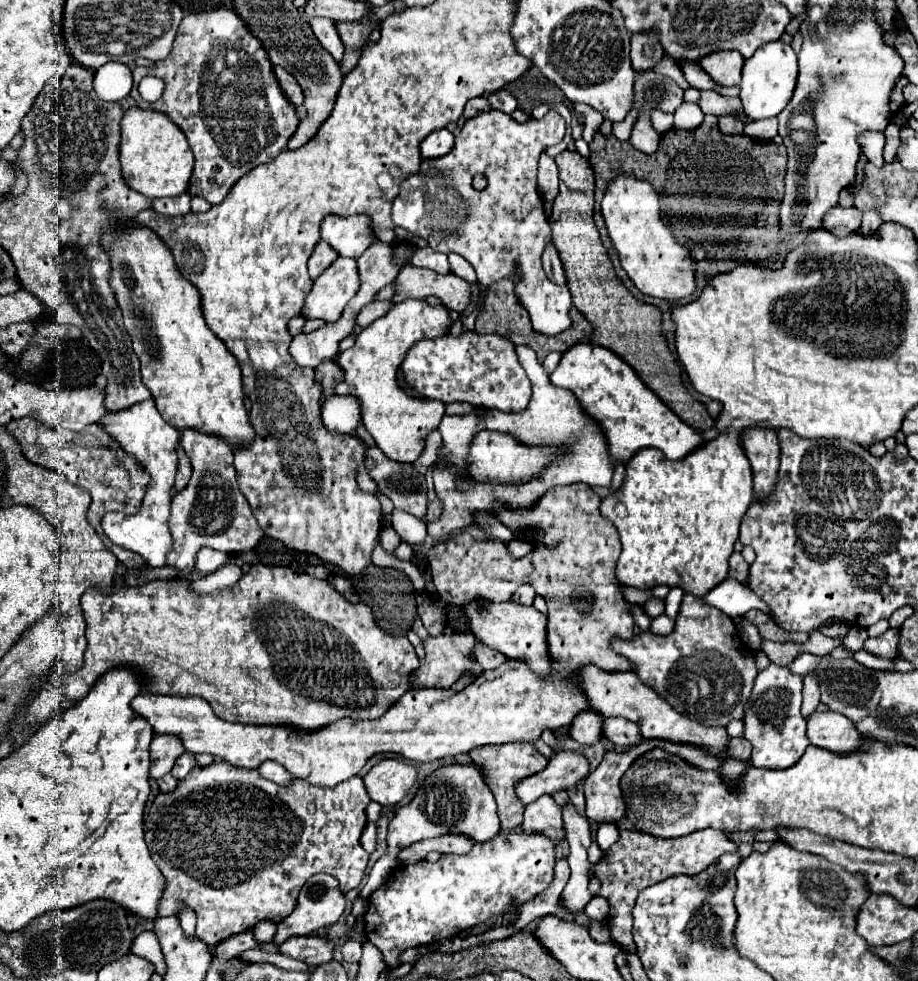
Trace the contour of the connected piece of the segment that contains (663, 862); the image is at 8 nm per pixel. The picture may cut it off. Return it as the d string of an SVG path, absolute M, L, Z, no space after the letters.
M619 828L619 840L607 850L607 856L595 864L595 876L599 878L601 882L601 888L597 892L597 896L603 896L607 902L609 902L609 916L607 916L607 928L611 932L611 940L613 944L625 948L627 952L637 952L637 946L633 942L633 936L631 936L631 908L635 904L635 896L643 890L643 888L649 888L649 884L655 884L655 882L661 882L669 876L675 876L675 874L697 874L701 870L705 870L711 862L715 862L721 854L725 852L735 852L737 846L719 830L713 830L713 828L707 828L707 830L699 830L699 832L693 832L693 834L687 834L687 836L681 836L681 838L657 838L657 836L651 836L647 832L639 832L639 830L627 830L627 828Z

